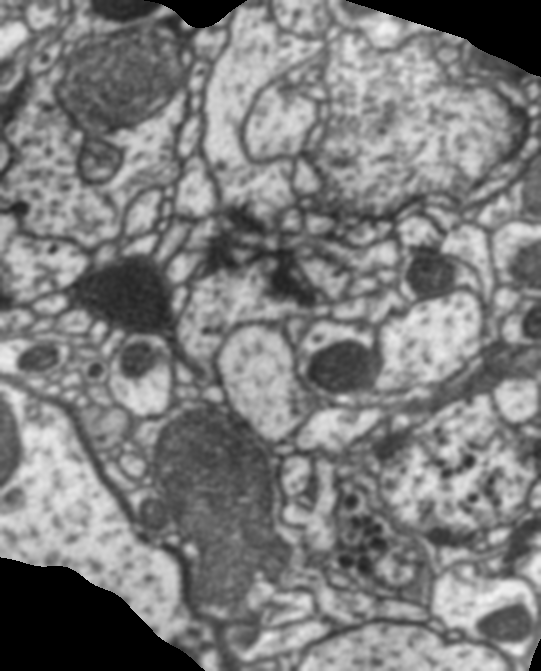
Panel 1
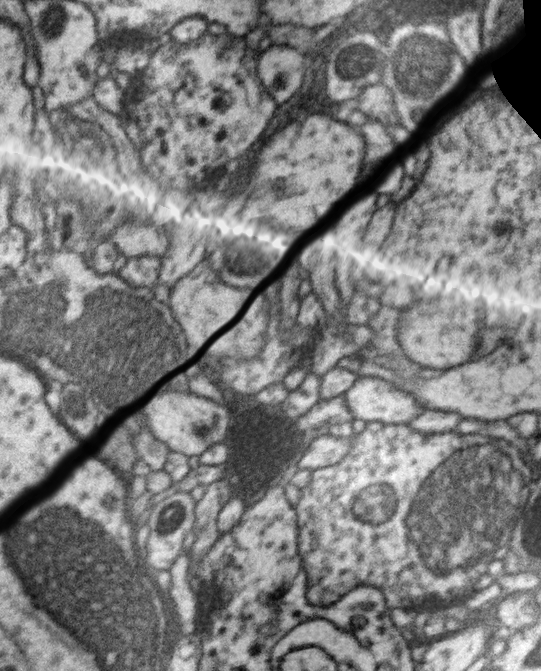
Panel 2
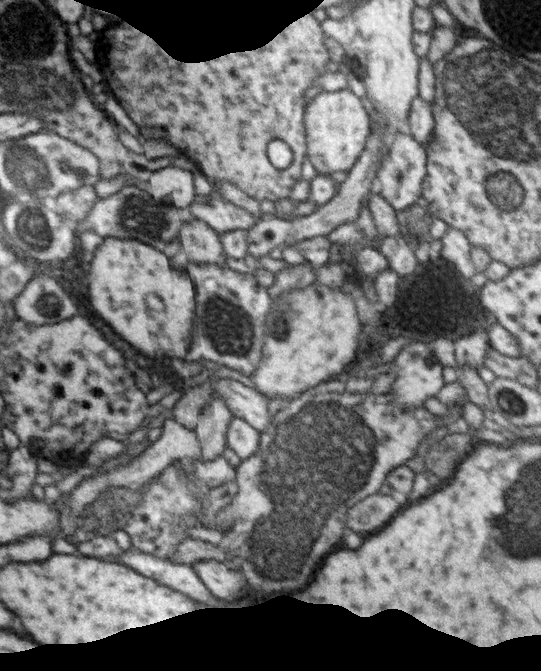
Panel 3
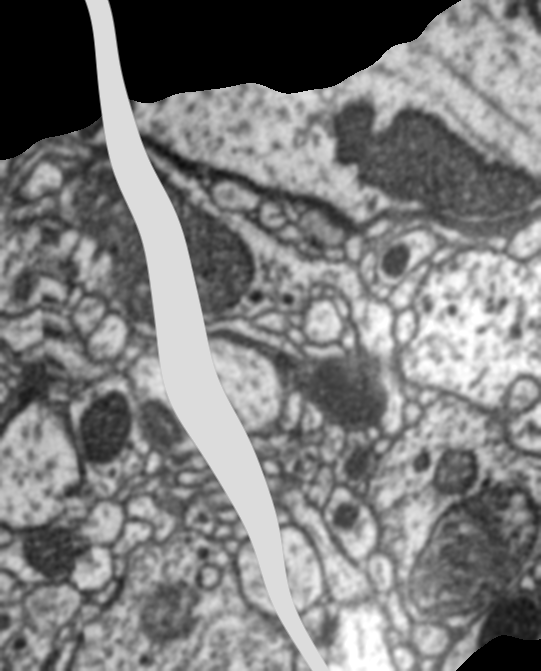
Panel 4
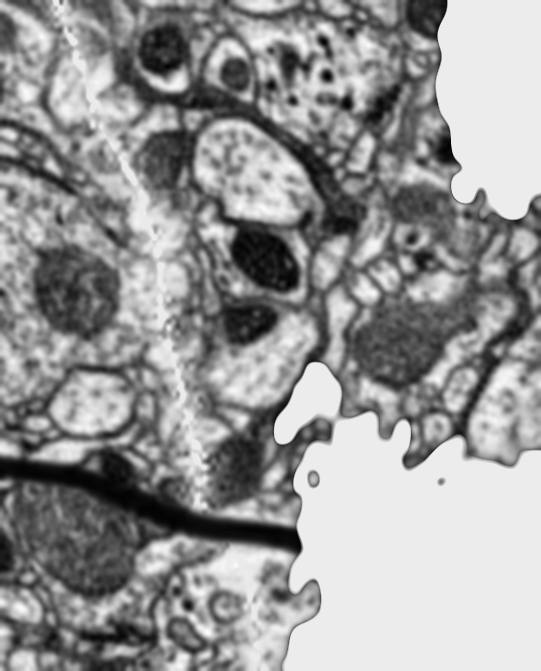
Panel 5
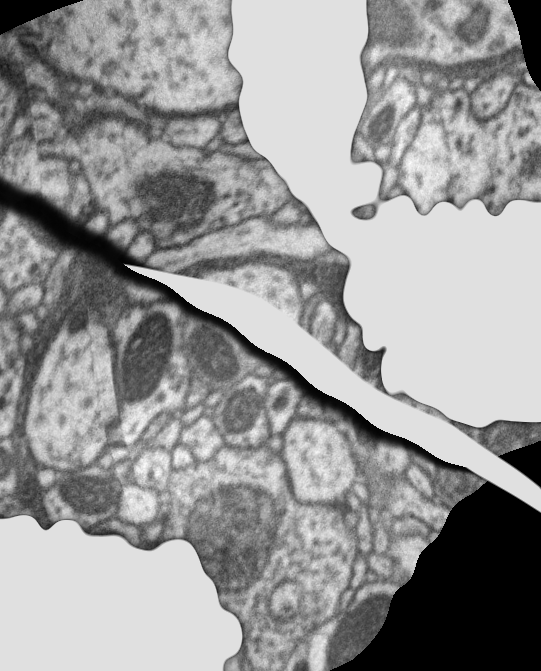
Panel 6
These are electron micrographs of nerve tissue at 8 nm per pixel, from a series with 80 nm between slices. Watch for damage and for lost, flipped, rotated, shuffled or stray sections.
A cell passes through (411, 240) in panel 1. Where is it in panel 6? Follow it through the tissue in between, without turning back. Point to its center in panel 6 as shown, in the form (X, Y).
(138, 504)

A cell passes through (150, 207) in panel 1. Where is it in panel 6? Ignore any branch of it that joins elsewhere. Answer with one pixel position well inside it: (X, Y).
(186, 195)

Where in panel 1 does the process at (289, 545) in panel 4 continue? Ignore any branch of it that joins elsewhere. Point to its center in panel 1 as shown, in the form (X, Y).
(276, 128)

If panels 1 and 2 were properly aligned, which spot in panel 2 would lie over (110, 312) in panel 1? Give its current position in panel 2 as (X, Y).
(238, 462)

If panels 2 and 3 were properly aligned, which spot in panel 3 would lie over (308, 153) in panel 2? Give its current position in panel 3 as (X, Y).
(121, 282)

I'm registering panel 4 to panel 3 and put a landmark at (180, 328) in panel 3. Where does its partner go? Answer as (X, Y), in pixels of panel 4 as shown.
(55, 440)

